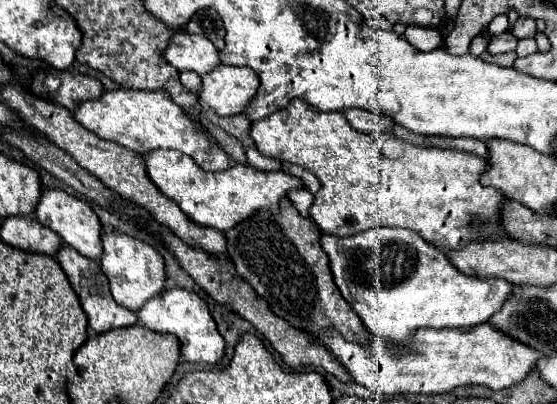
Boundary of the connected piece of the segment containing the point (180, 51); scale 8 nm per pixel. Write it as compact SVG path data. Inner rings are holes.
M177 32L165 50L165 60L177 70L191 70L203 76L205 72L221 66L219 50L215 44L197 34Z

